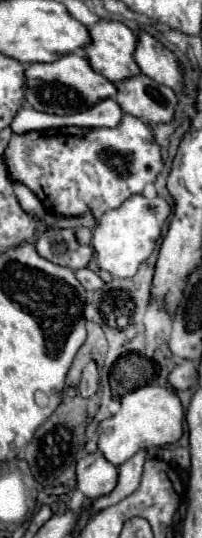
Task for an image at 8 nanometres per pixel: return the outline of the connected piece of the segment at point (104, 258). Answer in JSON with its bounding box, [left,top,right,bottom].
[91,195,171,277]

